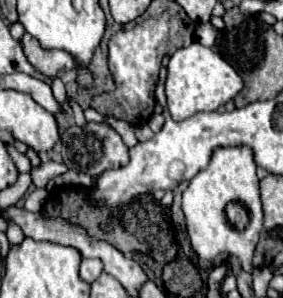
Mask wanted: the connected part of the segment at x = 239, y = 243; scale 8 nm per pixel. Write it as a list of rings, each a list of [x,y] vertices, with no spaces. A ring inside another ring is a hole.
[[[248,146],[214,148],[210,164],[200,170],[190,186],[182,194],[182,210],[186,216],[186,228],[194,252],[202,260],[214,260],[218,254],[232,254],[240,260],[242,270],[252,272],[252,254],[263,229],[264,214],[258,192],[258,176],[254,164],[254,152]],[[228,202],[242,202],[248,208],[250,222],[244,230],[236,230],[228,224],[224,208]]]

